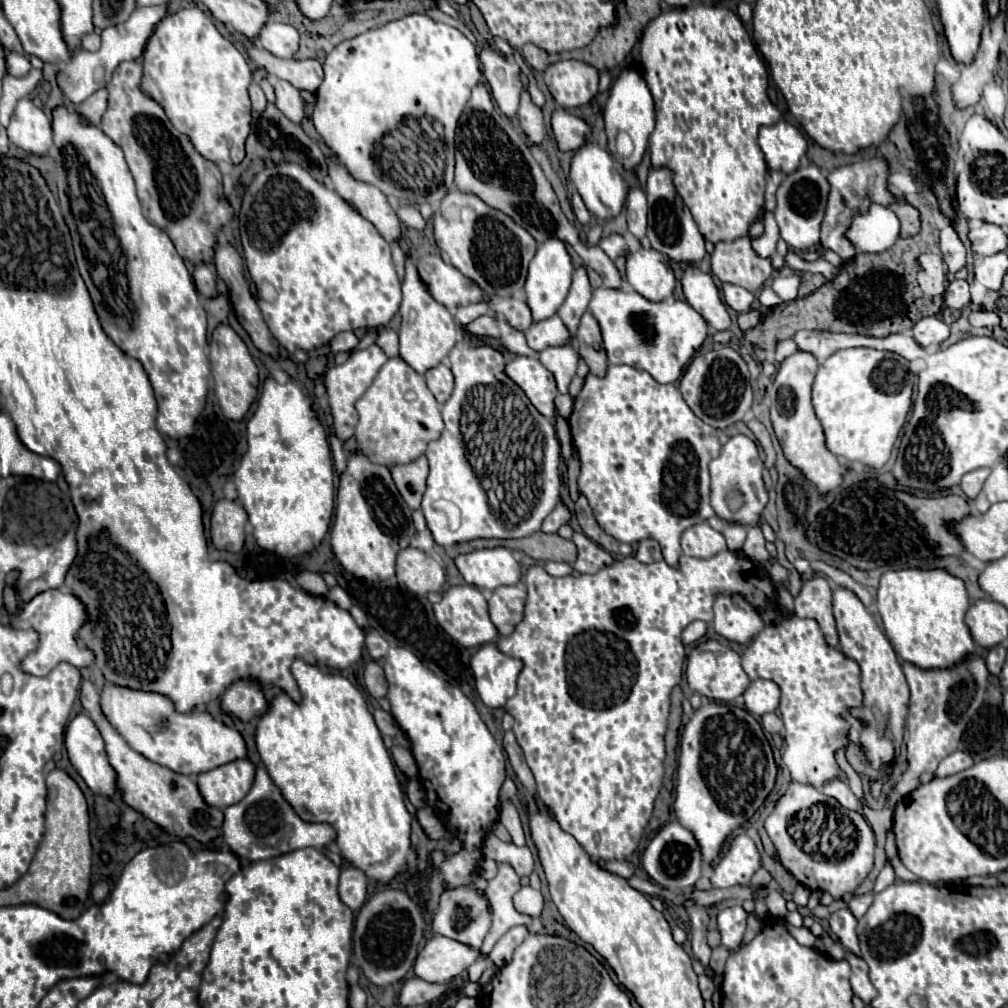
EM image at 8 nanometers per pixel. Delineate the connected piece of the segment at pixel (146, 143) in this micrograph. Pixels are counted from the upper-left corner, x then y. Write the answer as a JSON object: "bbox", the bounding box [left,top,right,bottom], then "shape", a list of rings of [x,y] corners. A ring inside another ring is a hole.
{"bbox":[101,62,233,264],"shape":[[[123,62],[117,66],[111,84],[107,84],[109,90],[109,106],[107,112],[101,118],[101,130],[121,144],[125,152],[127,166],[135,178],[137,184],[137,196],[143,206],[143,216],[153,224],[167,232],[171,242],[175,244],[181,258],[201,264],[213,260],[213,244],[217,242],[217,232],[223,224],[229,224],[233,218],[233,208],[225,202],[223,188],[221,188],[221,172],[215,162],[203,158],[195,146],[191,144],[187,134],[181,134],[171,120],[167,118],[165,110],[159,102],[155,102],[149,94],[141,90],[143,80],[143,66],[139,62]]]}

